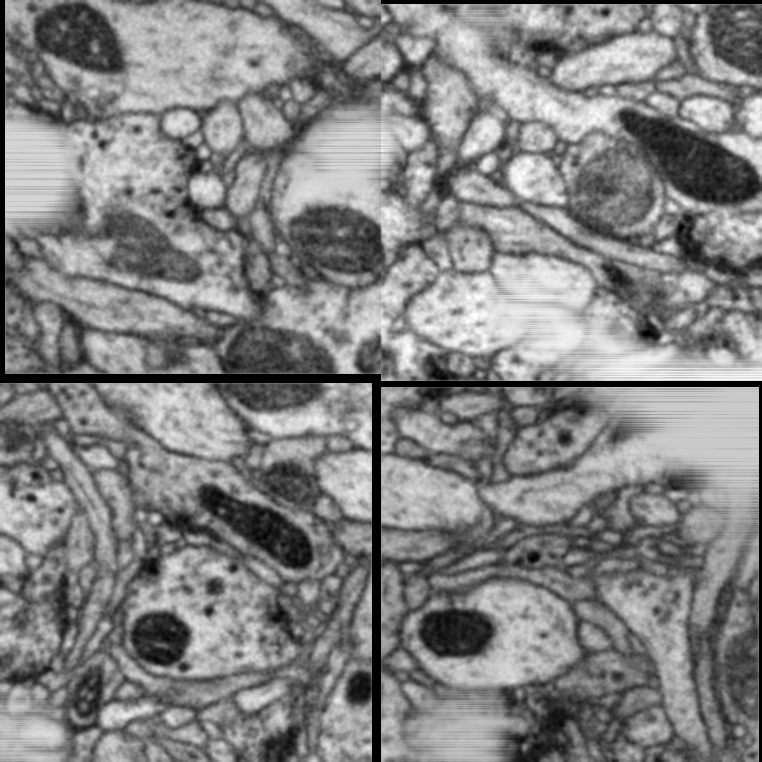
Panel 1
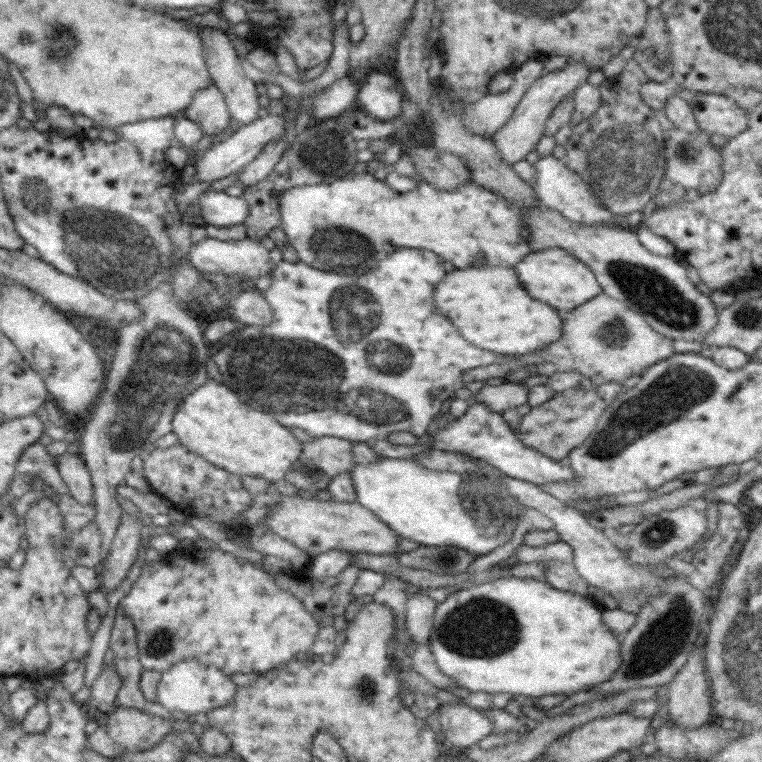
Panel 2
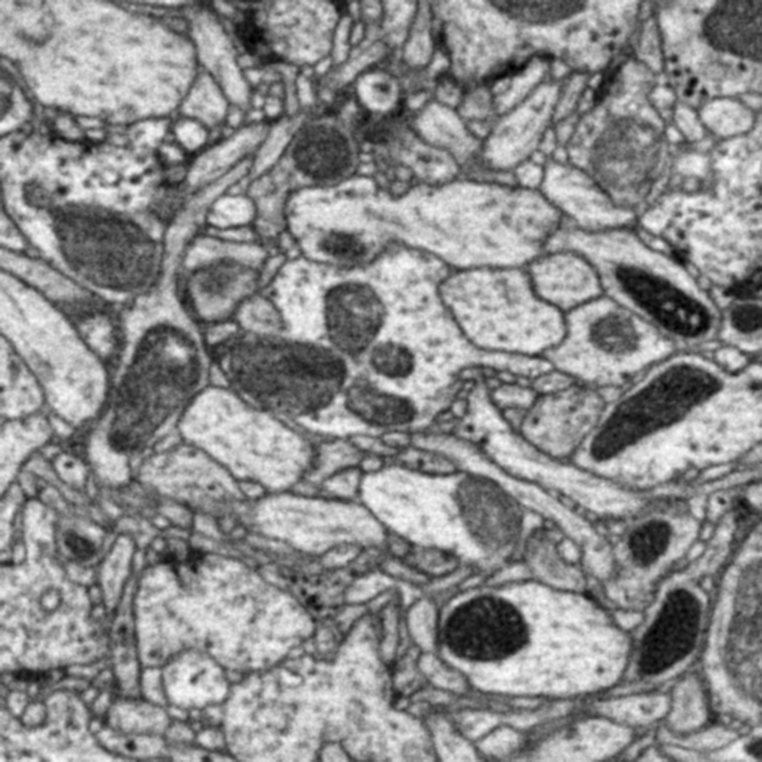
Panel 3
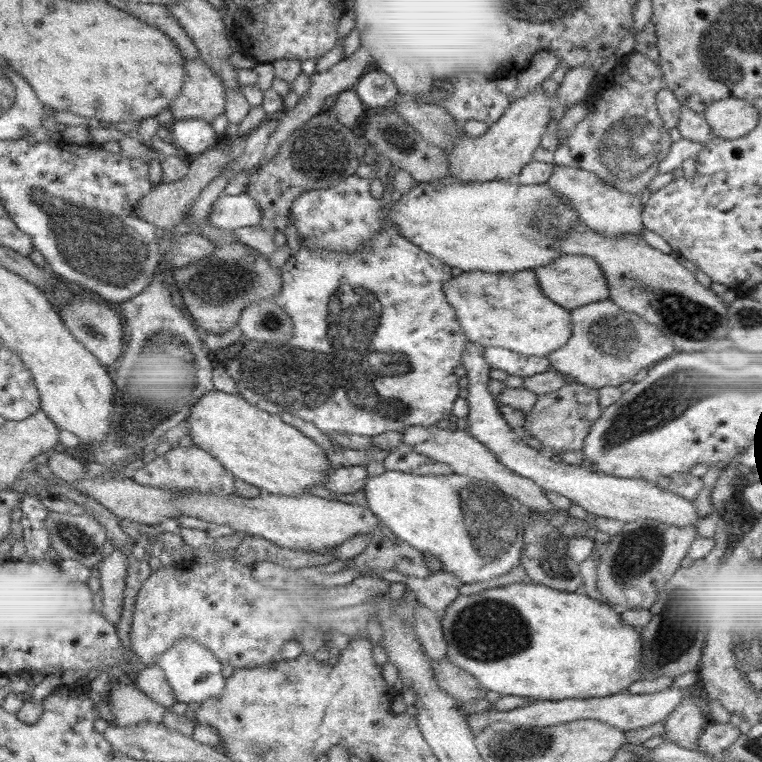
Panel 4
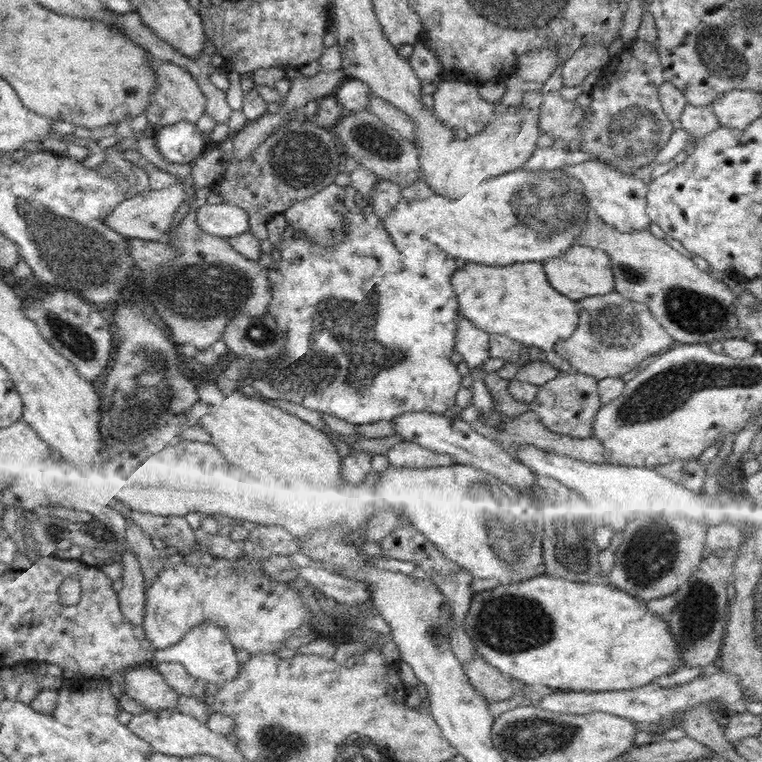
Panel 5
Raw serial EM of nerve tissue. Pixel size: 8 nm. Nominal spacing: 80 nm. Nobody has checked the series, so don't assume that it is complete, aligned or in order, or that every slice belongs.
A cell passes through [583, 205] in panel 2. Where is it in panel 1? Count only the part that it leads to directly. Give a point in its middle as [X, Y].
[534, 177]

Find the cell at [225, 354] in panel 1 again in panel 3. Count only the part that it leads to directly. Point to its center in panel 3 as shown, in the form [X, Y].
[327, 370]

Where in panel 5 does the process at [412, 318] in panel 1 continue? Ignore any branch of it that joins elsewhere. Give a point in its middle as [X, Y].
[517, 301]

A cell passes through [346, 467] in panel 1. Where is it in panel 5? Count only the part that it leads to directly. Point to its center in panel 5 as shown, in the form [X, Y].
[487, 520]

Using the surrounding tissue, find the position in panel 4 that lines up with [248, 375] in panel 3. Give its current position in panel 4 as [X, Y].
[248, 375]

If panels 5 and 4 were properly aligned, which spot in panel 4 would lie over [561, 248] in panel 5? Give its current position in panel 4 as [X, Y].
[560, 258]

